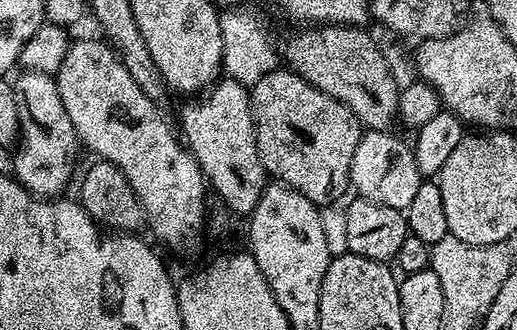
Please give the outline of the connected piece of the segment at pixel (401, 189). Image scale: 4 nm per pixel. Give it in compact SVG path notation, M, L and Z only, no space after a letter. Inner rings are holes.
M365 129L358 140L358 148L354 148L354 160L350 164L350 186L359 197L374 200L374 204L386 204L386 208L398 208L407 211L410 200L414 200L422 181L418 166L414 160L414 152L409 143L395 138L388 130Z

